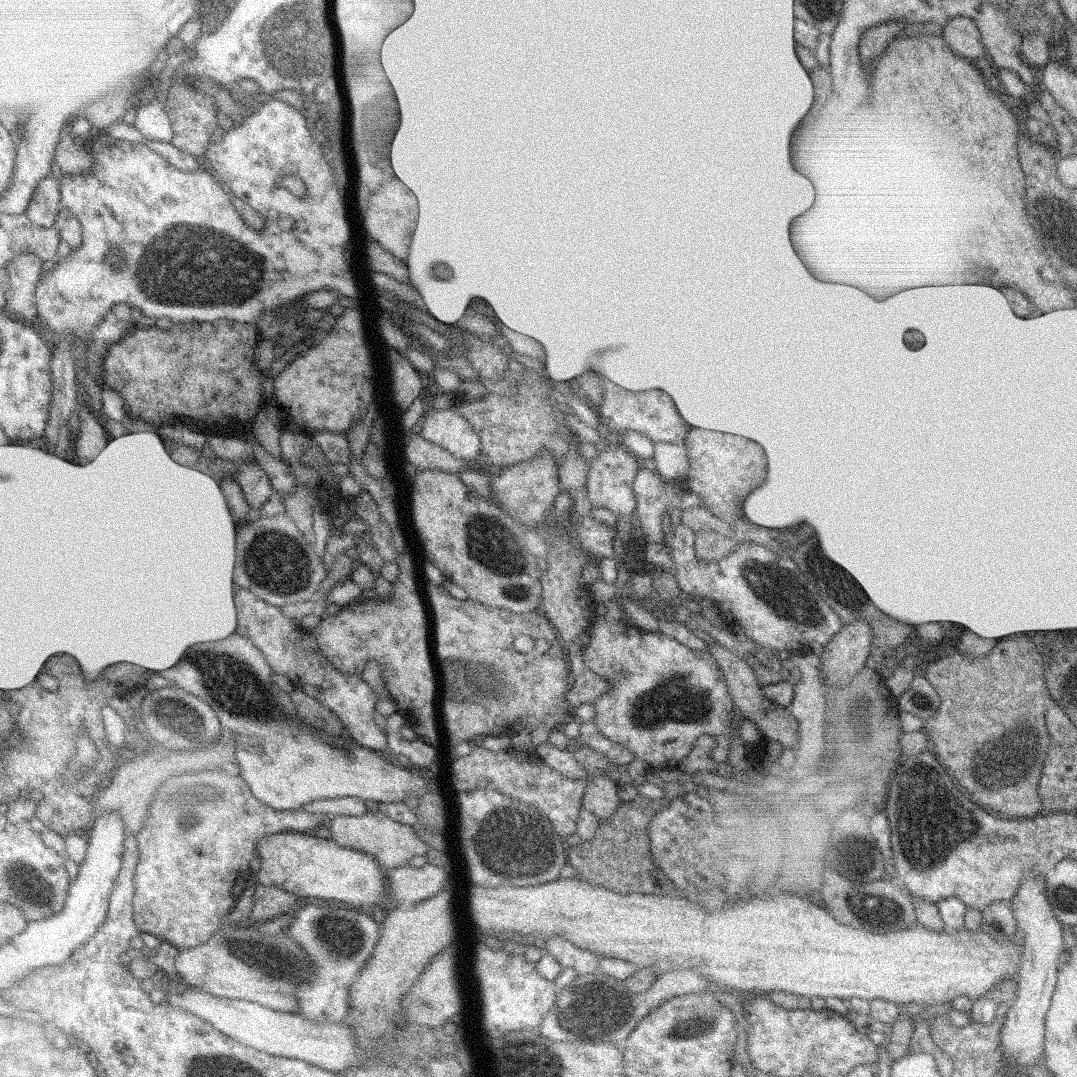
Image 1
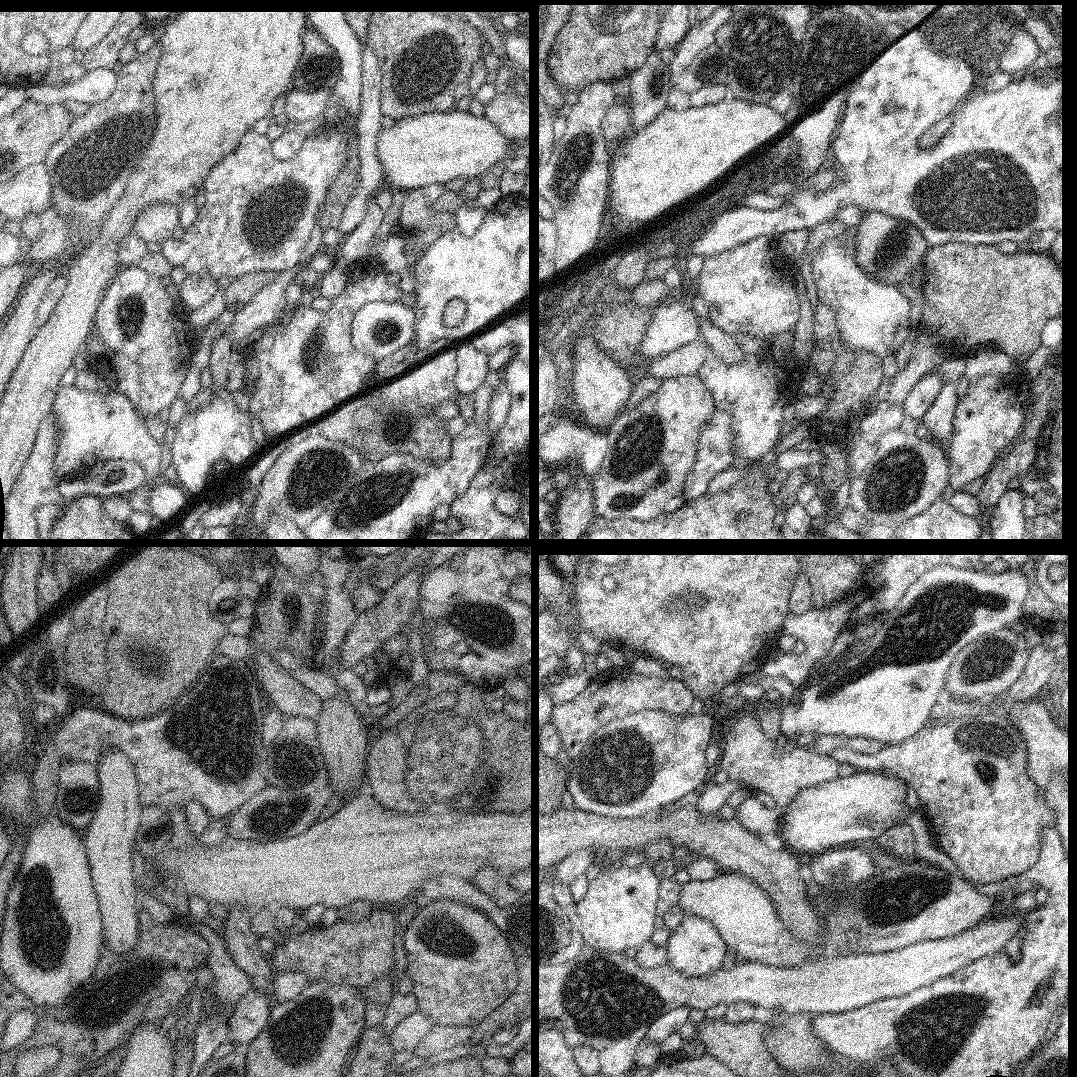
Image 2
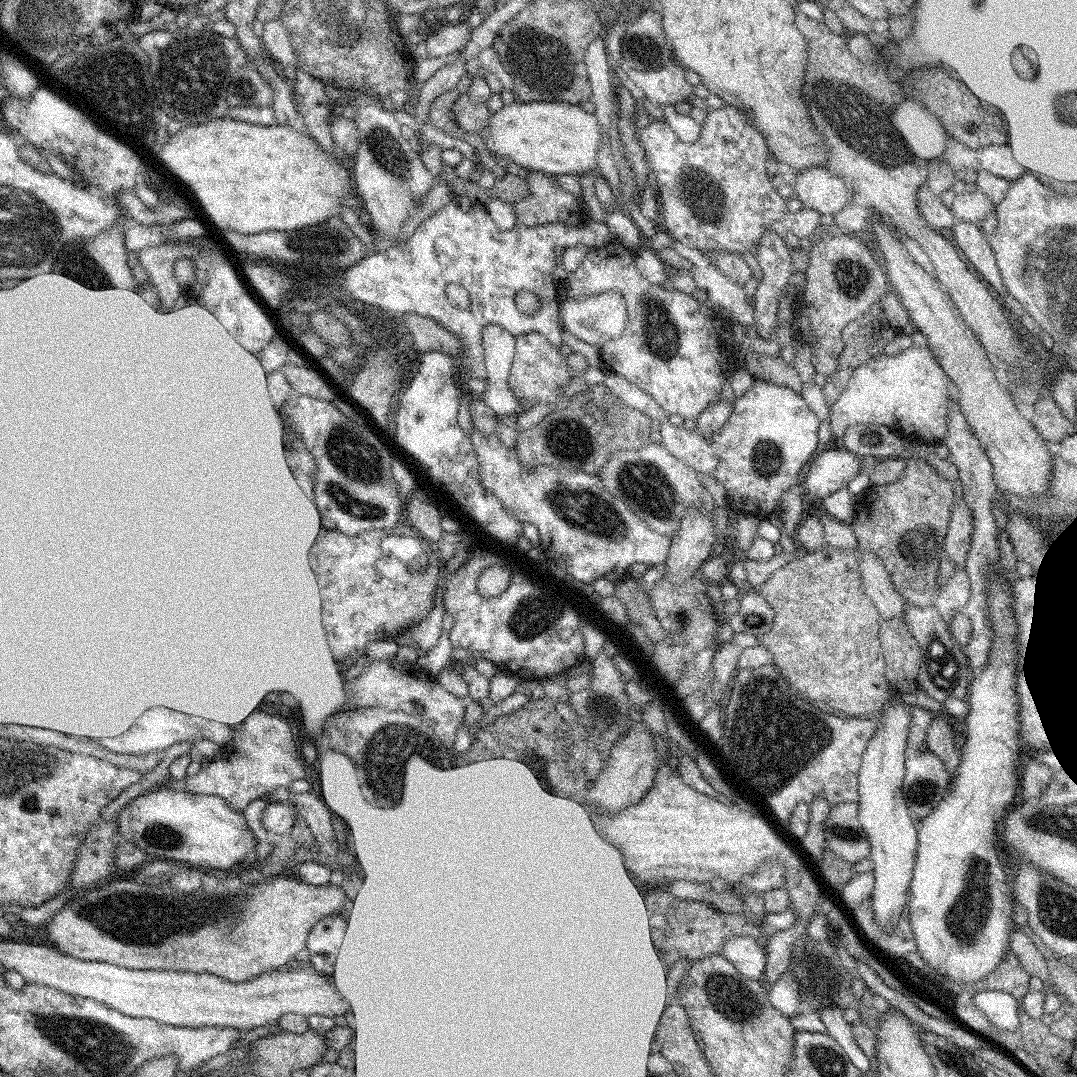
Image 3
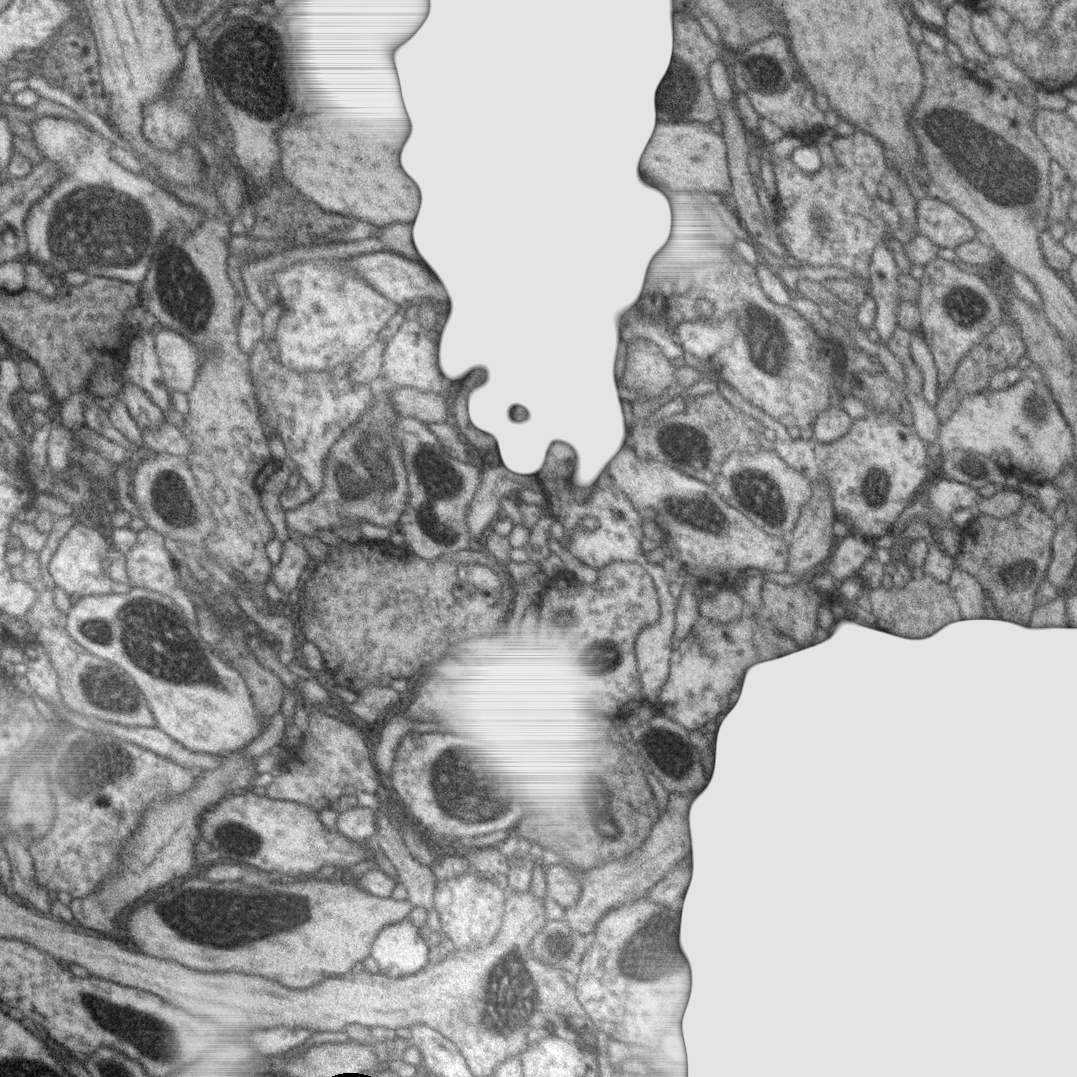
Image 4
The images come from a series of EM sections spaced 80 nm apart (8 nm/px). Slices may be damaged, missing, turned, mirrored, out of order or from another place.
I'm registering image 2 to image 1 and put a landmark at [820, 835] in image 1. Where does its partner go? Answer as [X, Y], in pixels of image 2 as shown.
[327, 744]

